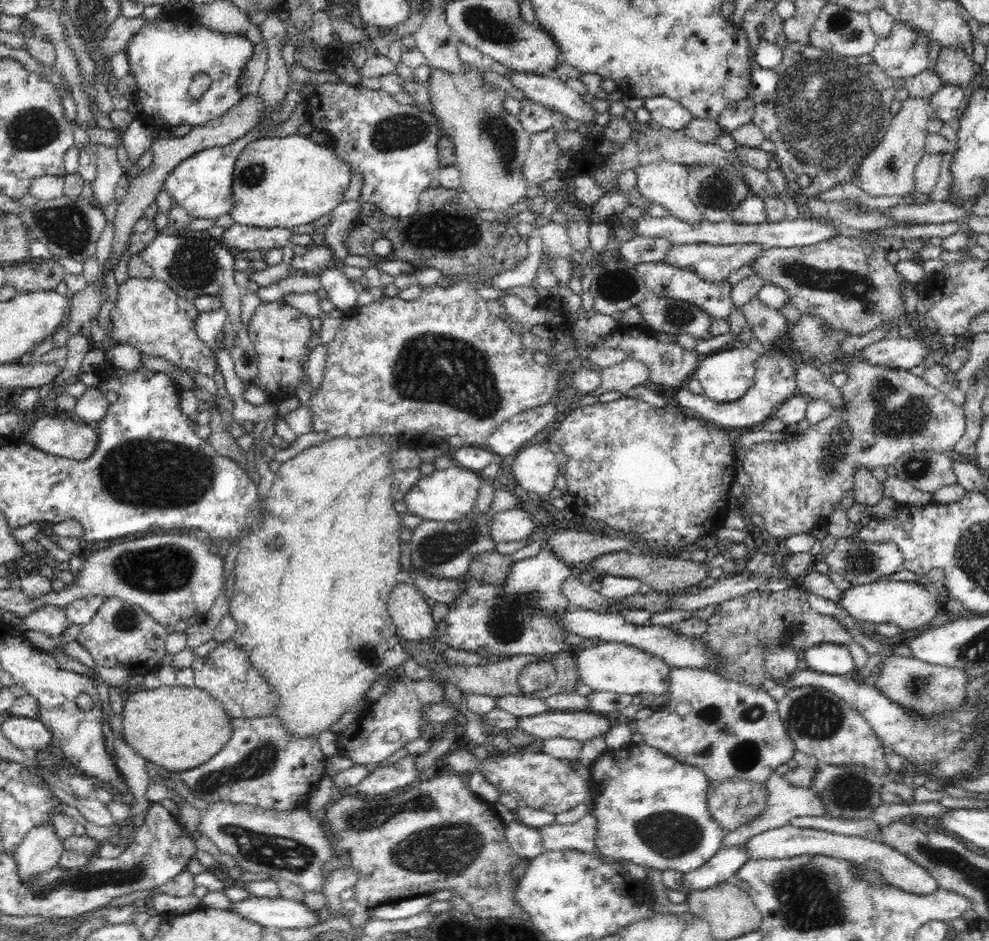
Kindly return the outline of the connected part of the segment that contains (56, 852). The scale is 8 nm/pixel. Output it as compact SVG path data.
M51 821L44 822L44 824L40 824L40 826L32 828L32 830L24 836L24 840L22 840L20 846L13 854L18 866L18 877L20 877L19 881L21 884L28 884L28 882L32 881L35 877L55 868L56 864L59 864L59 858L64 851L63 842L58 839L58 835L56 835Z

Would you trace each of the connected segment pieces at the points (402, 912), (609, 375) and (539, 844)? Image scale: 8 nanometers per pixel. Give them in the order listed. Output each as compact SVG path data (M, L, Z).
M418 895L408 899L401 899L394 903L384 904L368 911L368 919L366 923L372 918L376 917L380 920L396 920L403 918L410 918L415 914L424 912L430 904L434 902L432 895Z
M630 358L614 366L600 369L599 372L602 377L601 391L619 392L624 396L630 388L644 384L650 376L648 365Z
M512 820L505 825L508 844L524 859L536 858L545 851L539 829Z

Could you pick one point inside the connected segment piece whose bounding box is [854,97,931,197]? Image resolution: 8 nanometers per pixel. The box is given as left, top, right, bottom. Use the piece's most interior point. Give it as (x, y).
(888, 170)

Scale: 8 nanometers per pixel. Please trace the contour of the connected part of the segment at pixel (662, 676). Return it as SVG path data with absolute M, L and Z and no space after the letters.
M601 641L596 646L576 649L574 652L579 678L596 692L614 692L633 696L638 695L639 692L646 692L658 696L669 689L671 678L668 664L640 648L634 648L628 644Z

